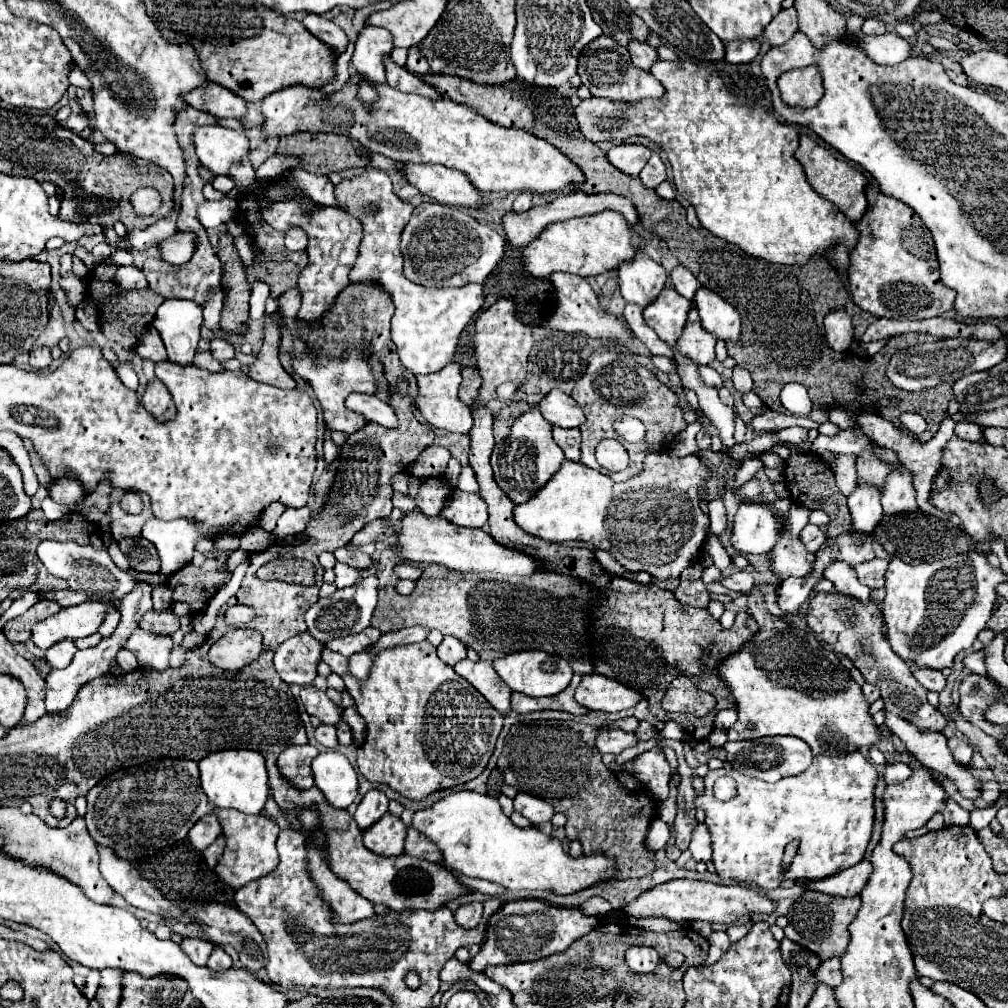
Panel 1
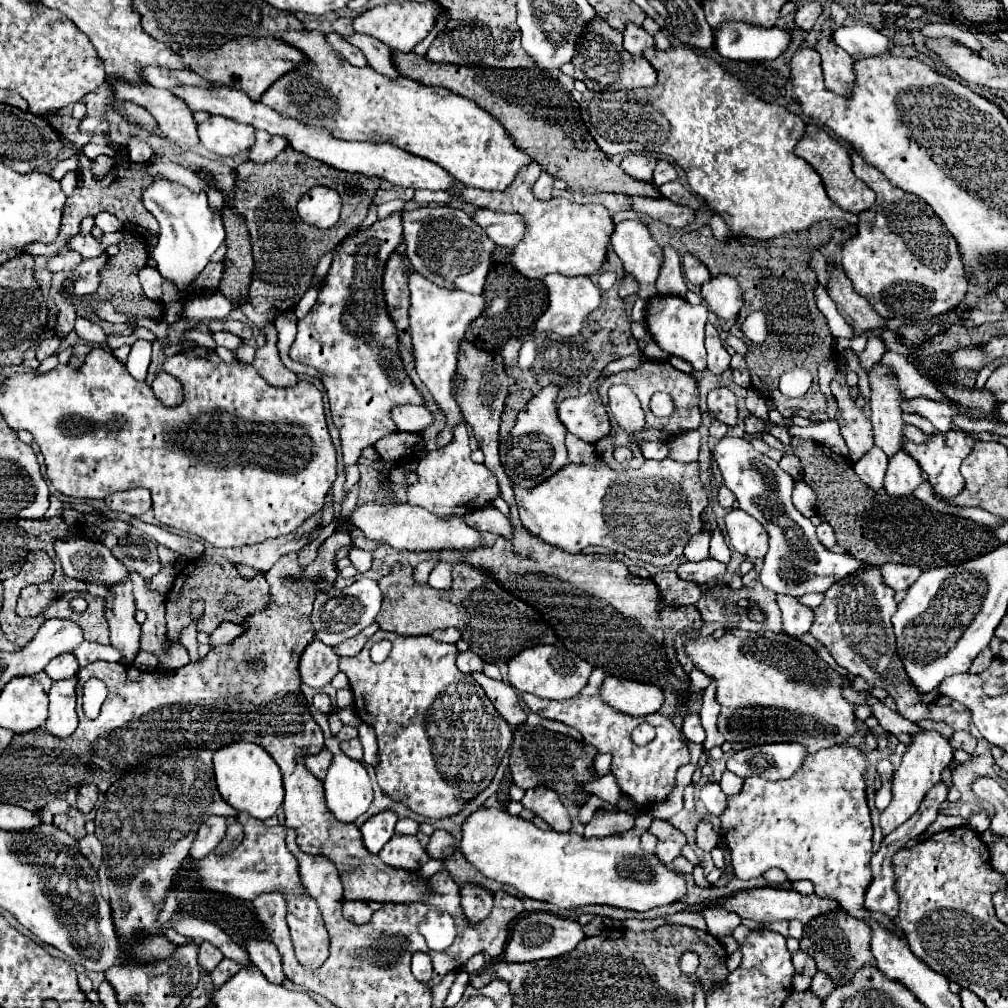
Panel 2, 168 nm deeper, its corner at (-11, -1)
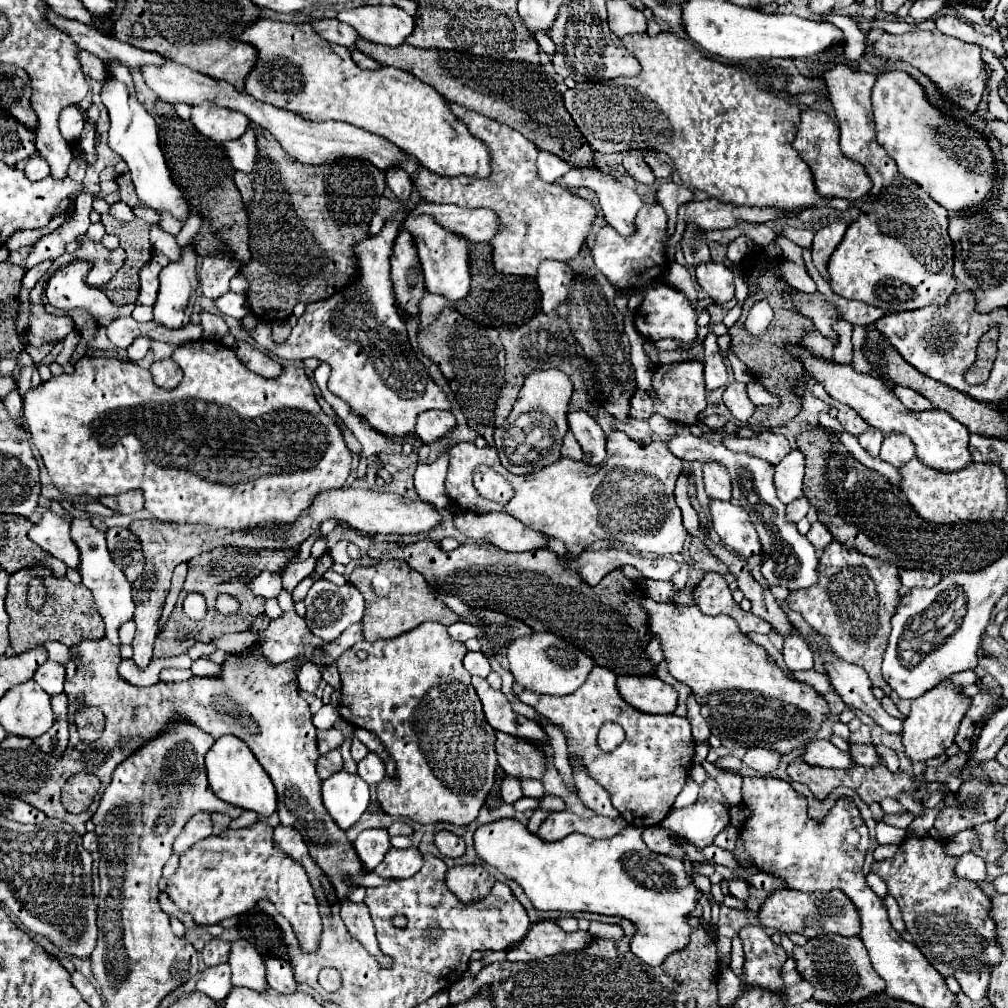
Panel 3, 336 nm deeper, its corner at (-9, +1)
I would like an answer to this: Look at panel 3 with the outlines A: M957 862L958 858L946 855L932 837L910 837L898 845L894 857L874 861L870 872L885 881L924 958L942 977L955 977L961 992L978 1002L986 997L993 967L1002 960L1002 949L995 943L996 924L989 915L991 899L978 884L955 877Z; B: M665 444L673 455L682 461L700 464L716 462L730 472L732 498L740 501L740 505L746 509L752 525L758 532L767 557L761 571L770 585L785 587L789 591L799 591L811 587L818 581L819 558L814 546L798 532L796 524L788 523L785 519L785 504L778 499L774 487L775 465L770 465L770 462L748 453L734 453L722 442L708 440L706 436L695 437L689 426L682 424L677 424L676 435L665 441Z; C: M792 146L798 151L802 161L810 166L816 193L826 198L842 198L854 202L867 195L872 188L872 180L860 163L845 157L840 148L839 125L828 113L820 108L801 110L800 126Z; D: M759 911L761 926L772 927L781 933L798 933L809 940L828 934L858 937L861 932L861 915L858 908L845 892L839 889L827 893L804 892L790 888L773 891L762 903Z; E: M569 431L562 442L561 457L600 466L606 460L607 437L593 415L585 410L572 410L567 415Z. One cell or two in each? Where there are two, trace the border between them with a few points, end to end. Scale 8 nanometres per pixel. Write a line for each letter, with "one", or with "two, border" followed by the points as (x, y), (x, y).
A: one
B: one
C: one
D: one
E: two, border (569, 429), (584, 455), (583, 460)

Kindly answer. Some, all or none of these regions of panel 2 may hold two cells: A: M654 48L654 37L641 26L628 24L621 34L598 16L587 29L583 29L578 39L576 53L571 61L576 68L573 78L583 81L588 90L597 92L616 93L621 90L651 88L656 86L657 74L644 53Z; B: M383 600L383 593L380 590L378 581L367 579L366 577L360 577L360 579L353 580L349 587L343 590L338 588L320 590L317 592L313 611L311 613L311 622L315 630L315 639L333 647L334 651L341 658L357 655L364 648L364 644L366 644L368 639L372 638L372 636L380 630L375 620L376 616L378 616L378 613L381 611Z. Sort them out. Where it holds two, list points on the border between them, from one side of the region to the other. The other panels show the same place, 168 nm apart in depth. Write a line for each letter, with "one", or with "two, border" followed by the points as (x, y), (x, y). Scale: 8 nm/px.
A: two, border (623, 34), (623, 46), (632, 55), (644, 58)
B: two, border (374, 621), (350, 638), (339, 642), (333, 647)

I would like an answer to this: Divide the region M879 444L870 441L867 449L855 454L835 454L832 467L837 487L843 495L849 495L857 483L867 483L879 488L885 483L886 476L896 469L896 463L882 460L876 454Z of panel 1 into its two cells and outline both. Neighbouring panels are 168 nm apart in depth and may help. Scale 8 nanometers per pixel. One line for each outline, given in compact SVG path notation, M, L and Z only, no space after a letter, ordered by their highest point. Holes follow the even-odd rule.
M870 441L867 449L857 455L856 471L858 474L858 483L871 484L879 488L879 491L882 491L882 485L885 483L886 476L897 467L896 463L882 460L876 454L876 447L879 447L879 444Z
M835 454L832 469L837 487L843 495L849 495L857 486L856 461L857 455L855 454Z

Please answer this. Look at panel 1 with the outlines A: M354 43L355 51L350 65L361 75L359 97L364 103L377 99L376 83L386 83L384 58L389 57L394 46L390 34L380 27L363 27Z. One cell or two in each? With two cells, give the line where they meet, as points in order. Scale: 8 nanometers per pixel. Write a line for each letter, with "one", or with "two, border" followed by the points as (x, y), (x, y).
A: one

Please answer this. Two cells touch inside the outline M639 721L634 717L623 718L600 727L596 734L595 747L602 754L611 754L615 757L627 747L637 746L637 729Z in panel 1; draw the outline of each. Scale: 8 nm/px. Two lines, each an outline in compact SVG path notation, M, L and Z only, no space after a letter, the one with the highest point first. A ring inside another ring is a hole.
M628 717L628 718L623 718L621 720L617 720L616 722L611 722L607 726L619 727L619 728L622 728L626 732L637 733L637 729L639 727L639 721L634 717Z
M600 727L596 734L595 747L602 754L611 754L615 757L627 747L637 746L639 738L634 732L626 732L619 727Z

